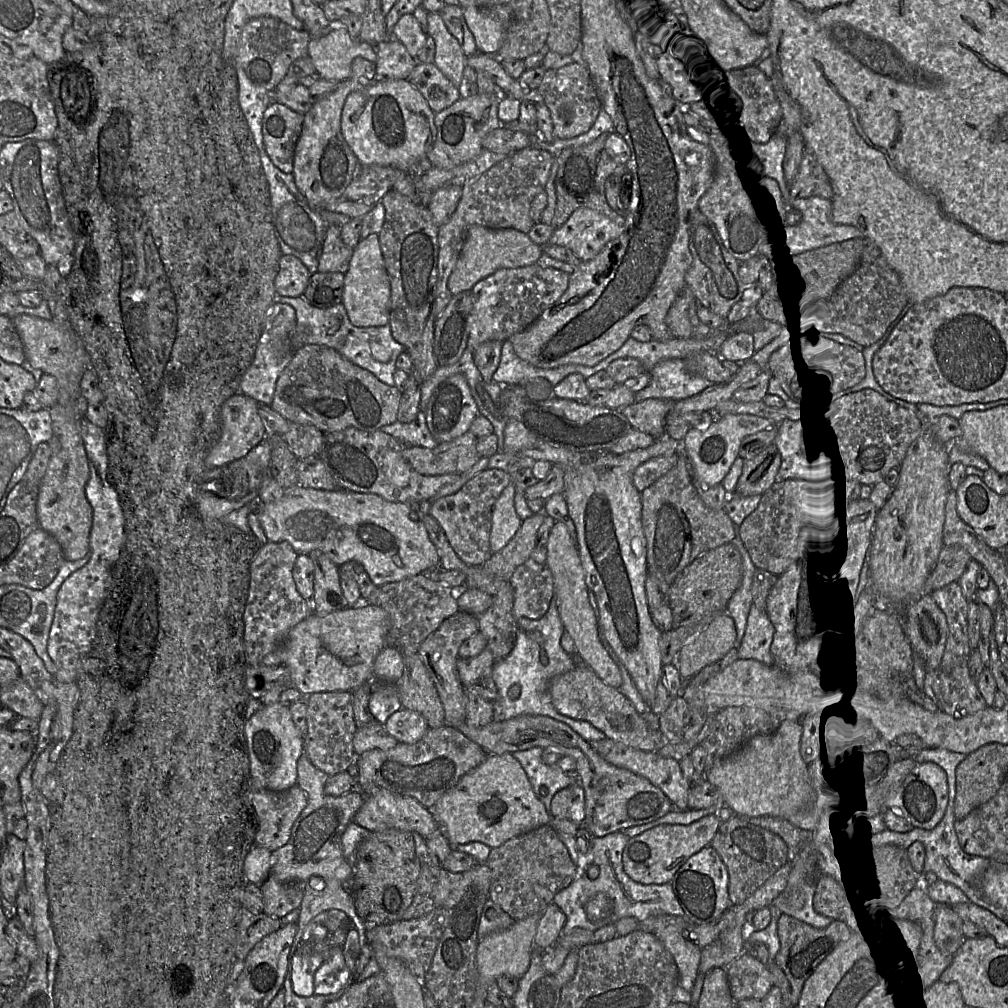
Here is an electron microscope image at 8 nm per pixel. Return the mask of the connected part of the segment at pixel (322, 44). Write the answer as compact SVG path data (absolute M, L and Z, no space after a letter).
M335 24L327 34L313 36L308 44L308 56L316 73L332 81L348 79L355 58L377 62L376 47L359 38L352 38L342 24Z

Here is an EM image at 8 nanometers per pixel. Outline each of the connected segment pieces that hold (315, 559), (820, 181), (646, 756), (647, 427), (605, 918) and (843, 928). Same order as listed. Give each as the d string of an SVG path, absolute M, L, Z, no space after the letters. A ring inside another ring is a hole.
M323 552L309 554L314 565L313 612L323 616L348 605L340 586L340 569Z
M805 149L798 173L790 185L788 200L812 196L831 200L833 189L829 177L814 154Z
M608 738L589 743L598 755L608 763L644 777L653 785L660 788L671 801L674 809L688 810L688 794L690 786L682 774L678 761L662 757L657 751L646 752L634 749Z
M647 399L626 406L621 411L633 429L657 440L665 433L665 418L674 404L668 400Z
M621 831L610 833L603 837L593 837L587 844L581 844L576 836L558 834L566 846L570 858L576 867L573 882L558 892L553 903L566 915L562 935L570 934L575 929L583 928L595 932L599 928L615 924L624 917L633 917L641 924L650 916L670 914L685 917L671 884L641 884L632 880L624 871L622 854L630 839ZM596 864L600 871L596 879L588 877L588 867Z
M781 914L778 922L780 950L774 960L789 981L792 1007L797 1006L806 981L813 975L817 967L852 934L853 931L846 920L834 921L827 928L819 929L790 915Z

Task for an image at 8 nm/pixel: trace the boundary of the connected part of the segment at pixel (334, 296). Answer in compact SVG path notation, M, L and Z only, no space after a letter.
M341 272L313 273L303 293L313 306L327 309L342 303L345 274Z

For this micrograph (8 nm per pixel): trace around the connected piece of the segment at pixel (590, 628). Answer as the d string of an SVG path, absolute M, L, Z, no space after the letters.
M555 522L547 541L546 565L554 579L554 596L565 632L573 639L579 659L606 685L619 690L622 675L599 639L599 622L590 604L584 569L574 539L563 522Z

